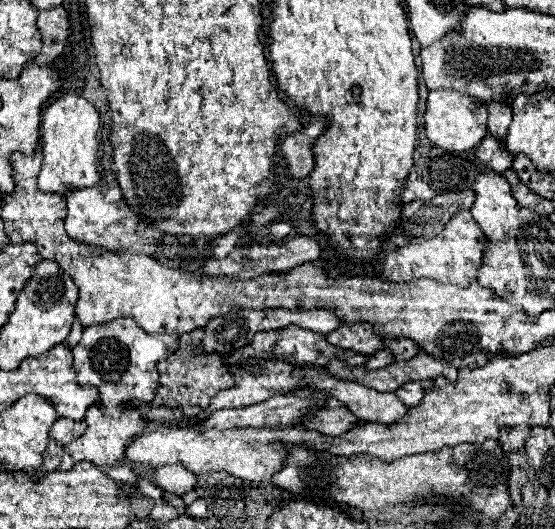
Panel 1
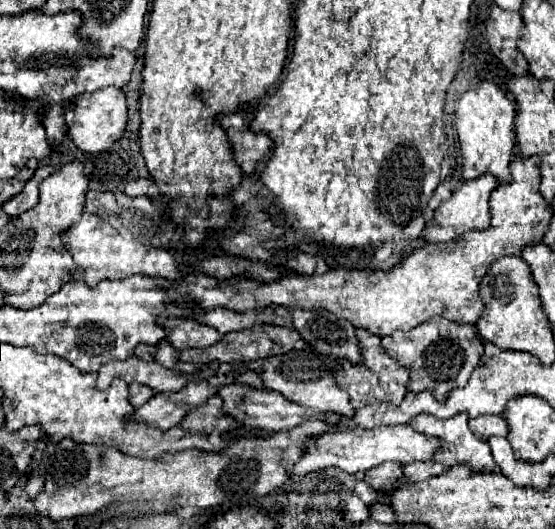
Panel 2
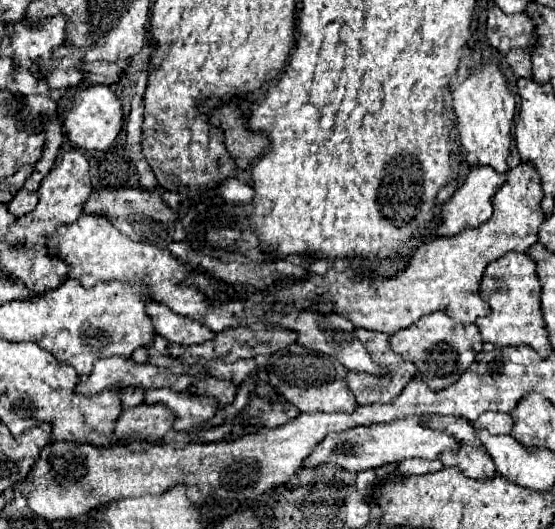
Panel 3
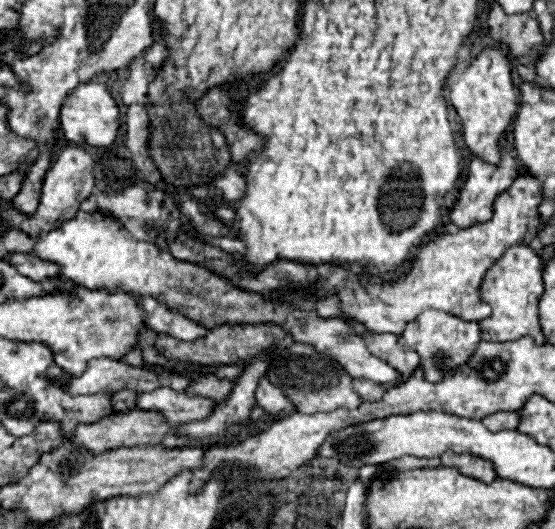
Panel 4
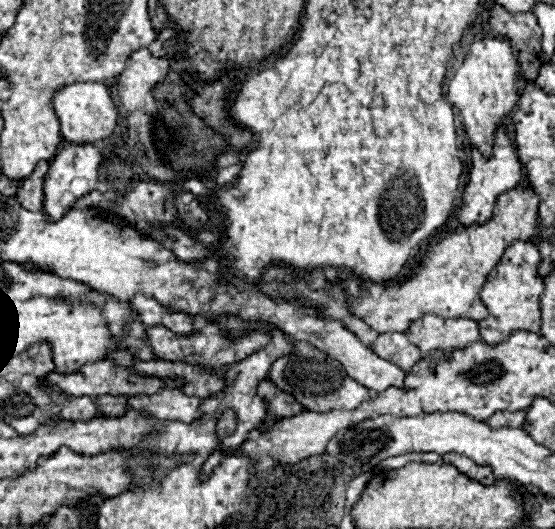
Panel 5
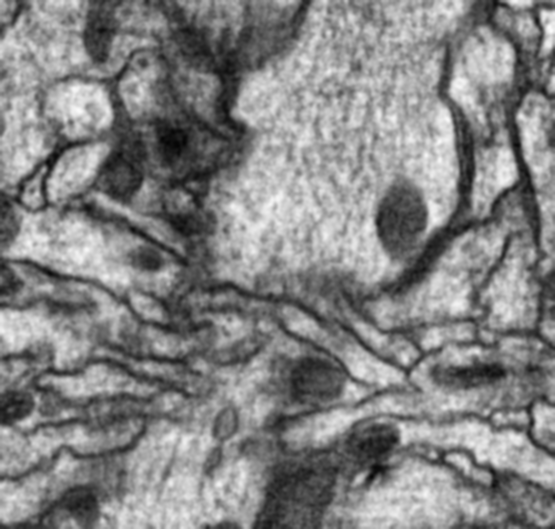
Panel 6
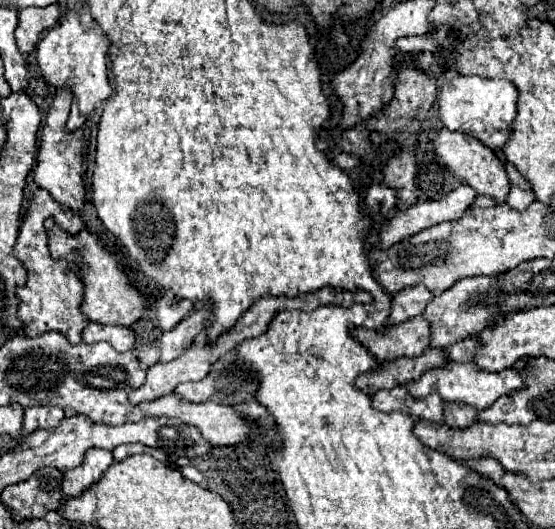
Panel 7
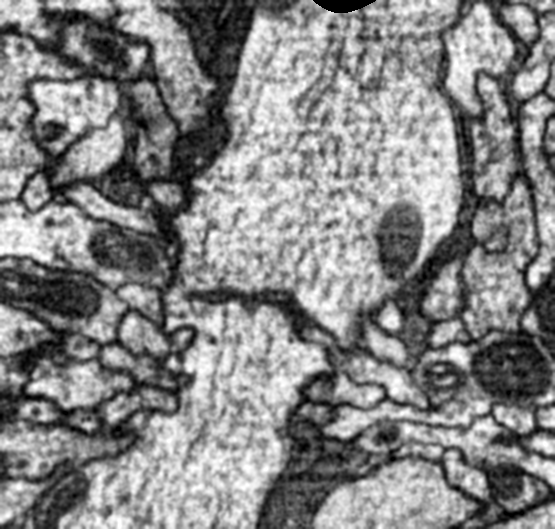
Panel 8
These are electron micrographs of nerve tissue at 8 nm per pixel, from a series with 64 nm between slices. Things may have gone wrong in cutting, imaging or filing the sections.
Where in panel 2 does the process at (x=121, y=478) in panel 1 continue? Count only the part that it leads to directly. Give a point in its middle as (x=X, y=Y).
(x=414, y=472)

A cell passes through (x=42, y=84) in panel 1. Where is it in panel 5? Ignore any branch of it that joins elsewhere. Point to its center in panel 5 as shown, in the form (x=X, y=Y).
(x=542, y=125)

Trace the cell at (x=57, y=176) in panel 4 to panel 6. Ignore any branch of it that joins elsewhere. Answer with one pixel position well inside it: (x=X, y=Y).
(x=77, y=169)

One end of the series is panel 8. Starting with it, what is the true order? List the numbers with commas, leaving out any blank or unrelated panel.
8, 7, 6, 5, 4, 3, 2, 1

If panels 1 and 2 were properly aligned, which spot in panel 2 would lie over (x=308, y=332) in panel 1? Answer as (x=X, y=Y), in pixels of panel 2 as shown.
(x=246, y=332)

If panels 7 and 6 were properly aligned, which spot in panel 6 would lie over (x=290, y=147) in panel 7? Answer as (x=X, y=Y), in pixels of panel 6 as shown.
(x=264, y=147)

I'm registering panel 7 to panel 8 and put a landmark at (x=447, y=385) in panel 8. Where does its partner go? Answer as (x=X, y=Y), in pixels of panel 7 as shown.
(x=107, y=385)

